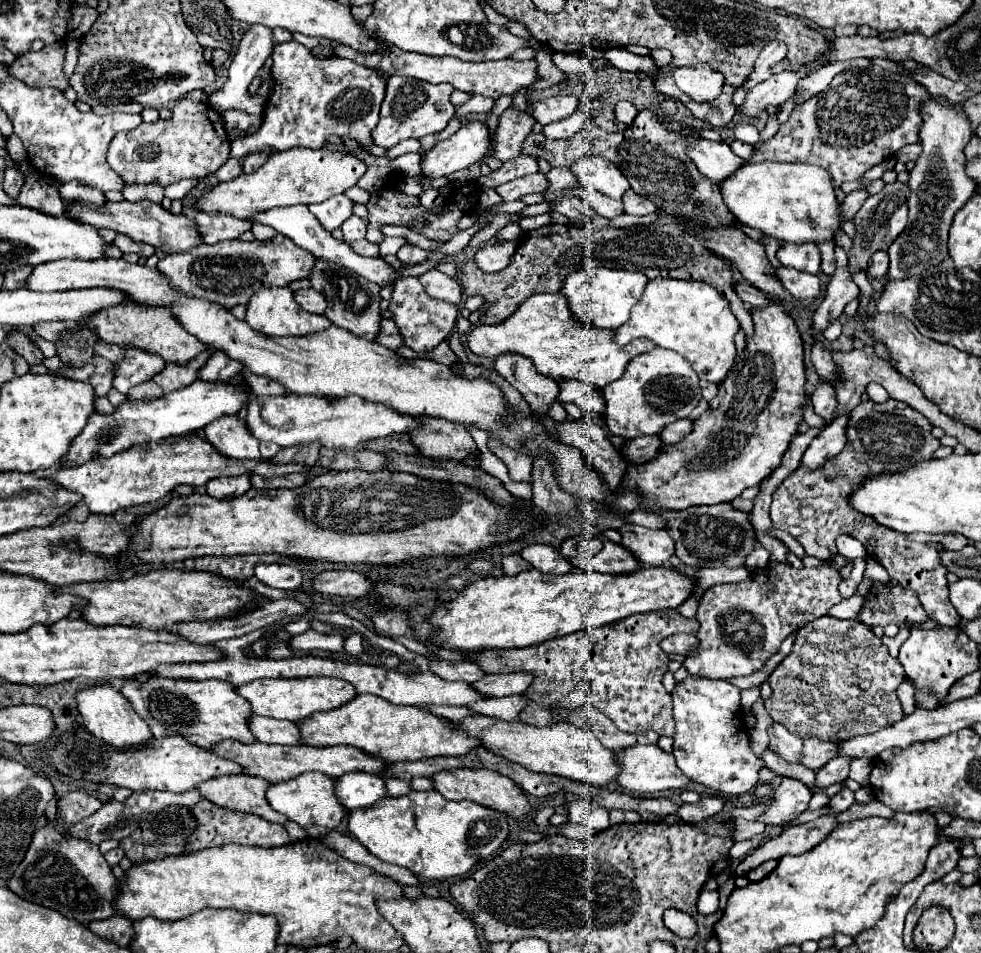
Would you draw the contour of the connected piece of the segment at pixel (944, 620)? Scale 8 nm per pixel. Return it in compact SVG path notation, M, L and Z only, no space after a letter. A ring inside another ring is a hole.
M887 400L883 404L861 402L849 412L845 438L845 448L835 458L827 460L813 472L807 472L805 466L799 466L779 484L769 508L773 526L789 532L805 548L805 554L819 560L829 560L835 556L837 536L855 536L865 546L867 556L877 560L893 580L897 580L903 588L911 588L917 592L931 620L941 626L957 626L961 618L949 602L945 580L947 570L939 560L939 550L927 544L909 542L905 534L883 528L873 518L863 516L847 506L849 494L861 486L865 476L885 472L893 474L911 468L911 464L917 464L921 460L929 460L941 446L939 440L931 436L931 422L923 414L897 400Z

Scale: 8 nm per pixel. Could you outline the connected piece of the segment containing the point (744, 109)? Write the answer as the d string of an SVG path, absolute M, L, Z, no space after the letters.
M815 64L801 68L799 72L781 72L777 76L771 76L769 80L759 82L755 88L747 92L745 102L739 106L739 114L743 118L753 118L759 116L763 110L767 110L767 106L783 104L795 92L797 82L813 70L817 70Z

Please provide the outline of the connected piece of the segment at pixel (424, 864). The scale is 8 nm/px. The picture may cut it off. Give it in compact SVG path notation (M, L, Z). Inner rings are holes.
M409 792L401 798L383 798L369 808L359 808L349 814L349 832L379 860L409 868L425 880L441 880L467 874L481 858L491 856L509 836L509 816L505 812L481 806L469 800L445 800L439 792Z

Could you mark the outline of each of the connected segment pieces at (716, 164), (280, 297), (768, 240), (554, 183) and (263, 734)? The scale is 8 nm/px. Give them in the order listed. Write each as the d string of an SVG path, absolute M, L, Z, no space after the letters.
M697 140L693 144L687 144L685 152L699 168L699 172L713 180L715 184L721 184L743 164L743 160L725 142Z
M261 288L259 292L255 292L255 296L251 296L251 300L247 304L245 322L253 330L257 330L265 336L305 336L311 332L321 332L327 326L331 326L331 322L325 316L311 314L311 312L305 312L303 308L299 308L299 304L295 302L293 292L289 288Z
M763 236L761 238L761 242L763 242L763 246L765 246L765 252L767 252L767 258L769 258L769 262L771 262L771 266L773 268L779 268L781 266L781 263L777 258L775 258L775 254L777 254L777 250L781 248L781 244L779 244L779 240L775 240L773 236Z
M551 168L547 172L547 178L551 182L547 192L559 192L559 190L565 190L565 188L571 188L571 186L579 186L577 176L571 174L567 168Z
M251 714L249 730L253 732L257 742L263 744L297 744L299 742L299 728L287 720L263 718Z

